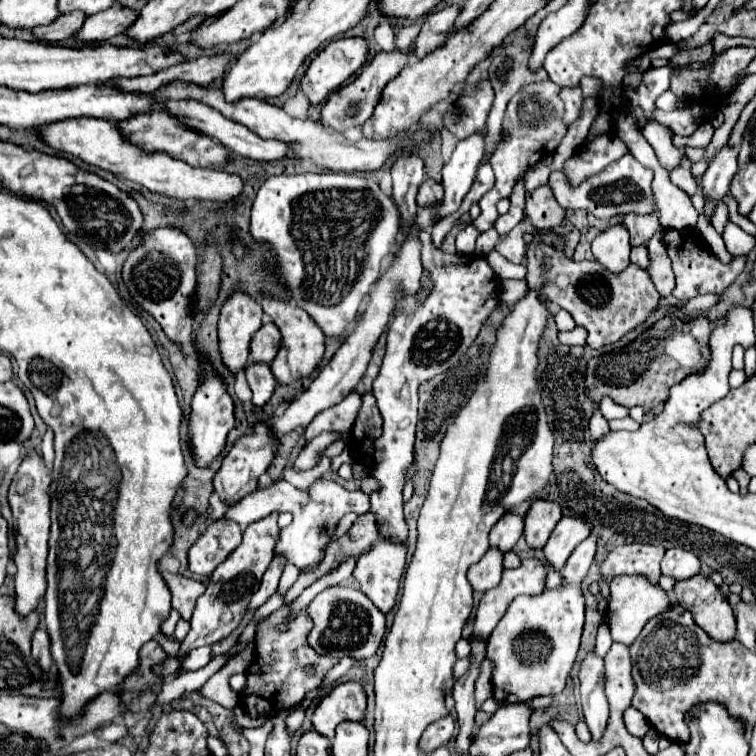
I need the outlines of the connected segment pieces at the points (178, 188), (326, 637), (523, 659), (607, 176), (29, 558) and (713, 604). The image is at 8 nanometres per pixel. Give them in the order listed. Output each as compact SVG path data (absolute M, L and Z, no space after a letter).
M88 117L68 119L68 121L58 121L40 129L40 135L52 149L70 153L88 165L96 165L126 181L138 183L152 193L164 193L180 201L190 201L190 199L230 201L242 193L242 179L238 175L230 175L222 169L208 169L208 167L196 169L170 157L168 153L144 151L140 149L140 145L126 141L126 135L118 131L118 125L112 121L88 119Z
M346 585L330 587L318 593L316 599L310 603L308 611L314 621L314 629L308 635L308 643L318 655L352 655L356 659L366 659L378 651L386 633L384 613L362 591Z
M590 533L590 537L572 551L562 569L564 587L532 597L516 597L490 635L488 657L496 665L494 697L500 703L524 703L540 695L558 695L564 689L566 677L578 655L584 625L584 597L580 591L580 581L586 577L594 561L596 547L598 537Z
M626 153L626 157L620 157L618 161L614 161L614 165L608 165L602 173L596 173L594 177L588 177L586 181L582 181L582 185L570 185L570 181L566 181L566 173L562 171L554 171L548 179L548 185L552 187L560 207L584 209L592 213L596 219L612 219L612 217L628 215L628 213L638 213L638 215L656 213L654 195L652 195L652 177L654 177L652 169L640 165L632 157L632 153Z
M30 451L22 465L18 467L12 485L10 485L10 507L14 515L16 529L16 613L18 617L28 617L28 613L38 611L38 605L46 593L46 557L48 557L48 533L50 533L50 495L48 495L50 477L44 465L44 459Z
M704 575L676 581L676 601L684 609L692 611L694 621L716 641L730 641L736 637L734 611L718 589L718 585Z

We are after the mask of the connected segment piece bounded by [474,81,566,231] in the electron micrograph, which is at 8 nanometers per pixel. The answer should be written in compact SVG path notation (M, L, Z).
M546 81L546 83L526 85L510 99L506 115L504 115L504 127L502 127L506 133L506 141L502 141L498 145L498 149L494 151L494 155L490 157L490 165L496 173L496 185L478 201L480 215L474 221L474 225L480 231L488 231L494 227L494 223L498 219L498 211L496 211L498 199L508 197L512 193L516 179L524 171L534 167L540 159L552 155L556 151L556 147L560 145L562 137L566 135L566 125L562 123L564 105L558 97L558 91L560 91L558 85L554 85L552 81Z

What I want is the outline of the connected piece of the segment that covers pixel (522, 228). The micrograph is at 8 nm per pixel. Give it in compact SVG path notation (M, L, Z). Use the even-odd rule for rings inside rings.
M522 221L508 235L500 237L500 241L496 243L496 251L512 263L524 263L524 251L526 251L526 243L522 239L524 233L537 235L538 230L532 227L528 221Z

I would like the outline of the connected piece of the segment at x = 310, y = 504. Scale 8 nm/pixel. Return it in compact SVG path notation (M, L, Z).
M318 479L310 487L310 491L298 491L290 483L280 481L280 483L274 483L268 489L254 491L250 495L246 495L236 505L232 505L224 517L244 525L244 523L258 521L270 515L270 513L274 513L274 511L276 513L292 513L294 521L280 531L280 541L278 541L276 553L286 553L288 561L292 561L298 569L302 569L306 565L312 565L312 563L320 561L322 549L328 545L328 541L330 541L330 537L332 537L332 533L336 529L336 523L340 521L342 515L352 513L352 511L358 513L358 515L364 515L364 513L368 513L368 507L370 507L370 503L368 503L368 497L364 493L346 491L344 487L340 487L334 481Z

